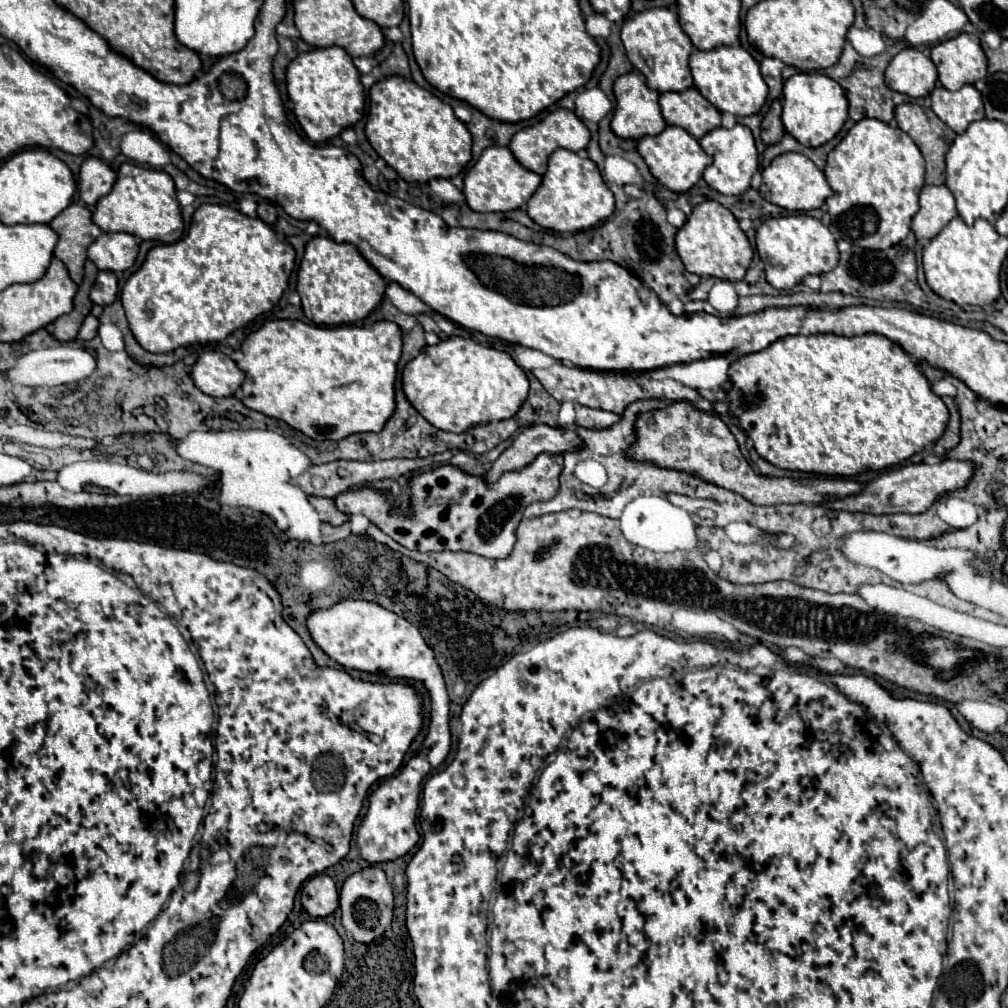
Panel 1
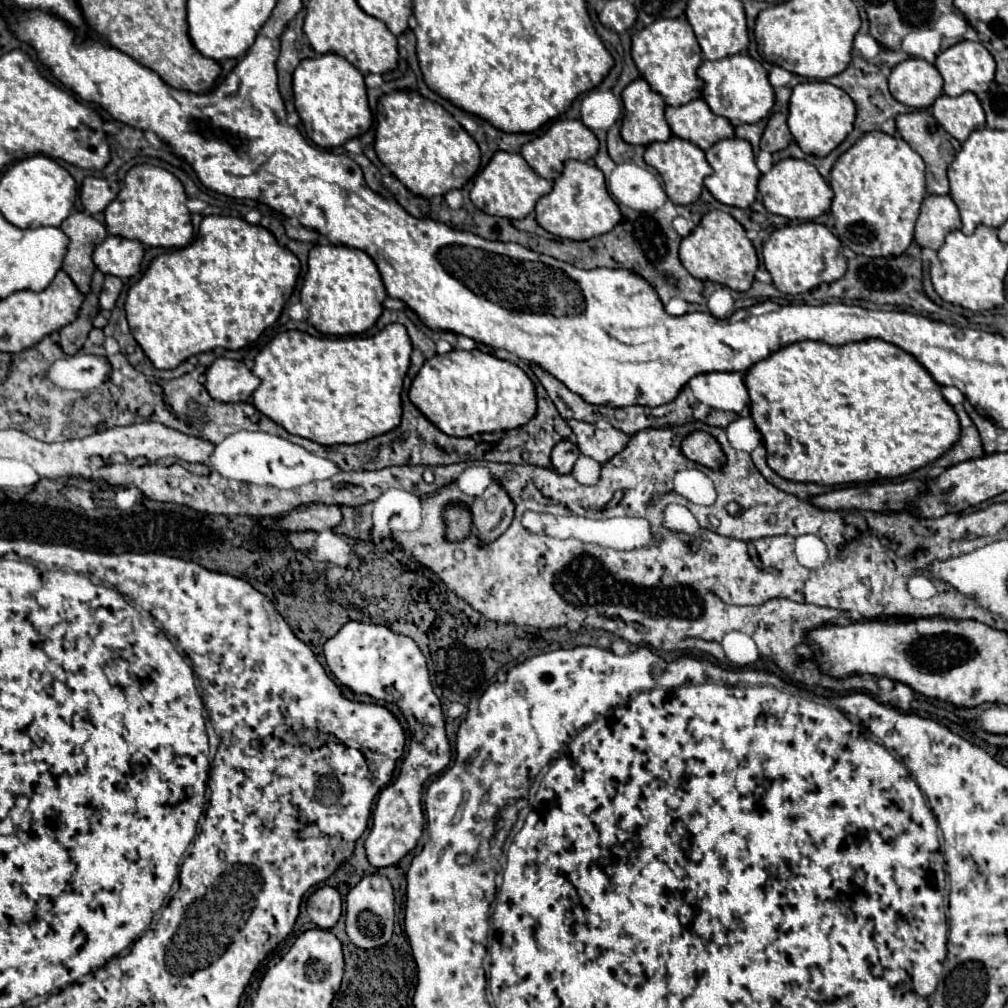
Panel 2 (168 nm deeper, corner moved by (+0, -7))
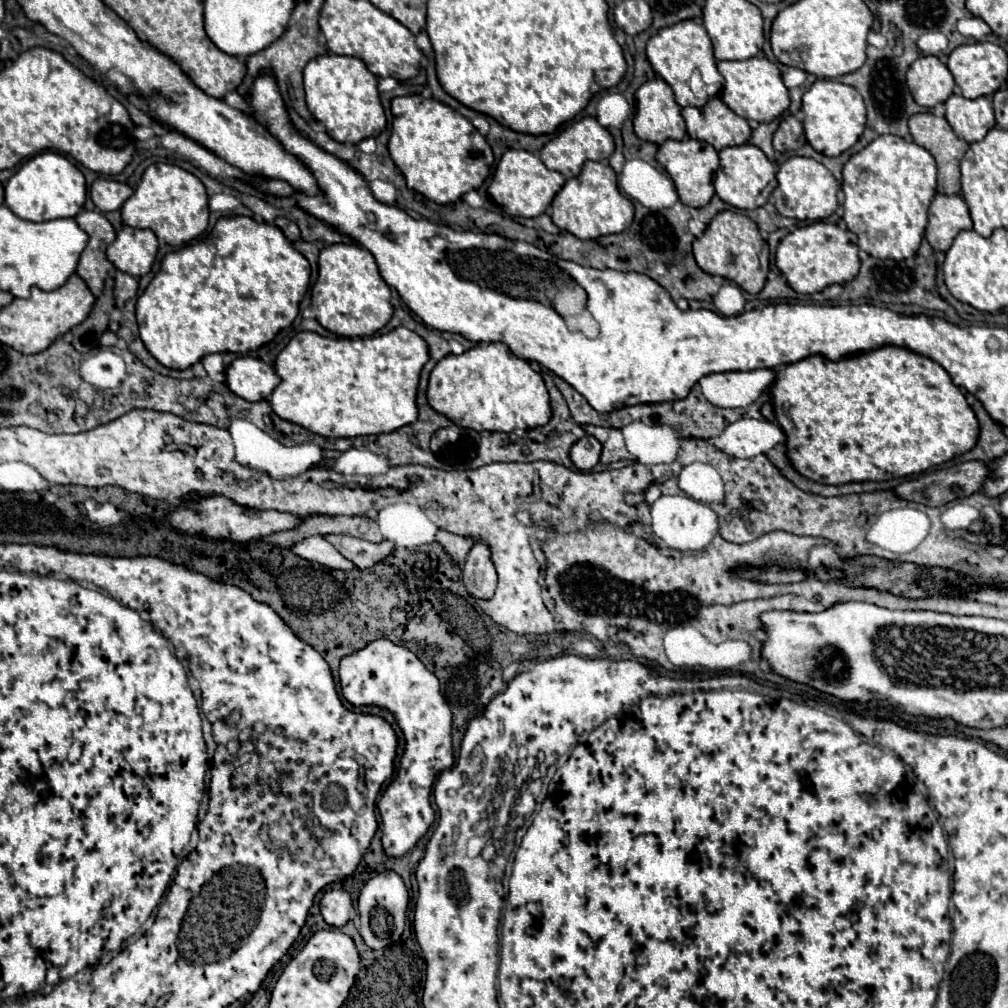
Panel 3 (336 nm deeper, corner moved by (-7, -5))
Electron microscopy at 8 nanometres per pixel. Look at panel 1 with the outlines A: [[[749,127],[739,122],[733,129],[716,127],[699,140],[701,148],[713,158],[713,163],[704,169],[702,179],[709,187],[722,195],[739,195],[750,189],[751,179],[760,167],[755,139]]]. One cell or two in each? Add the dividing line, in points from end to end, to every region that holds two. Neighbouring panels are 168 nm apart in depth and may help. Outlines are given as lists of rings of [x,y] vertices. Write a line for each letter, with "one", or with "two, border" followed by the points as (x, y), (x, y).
A: one

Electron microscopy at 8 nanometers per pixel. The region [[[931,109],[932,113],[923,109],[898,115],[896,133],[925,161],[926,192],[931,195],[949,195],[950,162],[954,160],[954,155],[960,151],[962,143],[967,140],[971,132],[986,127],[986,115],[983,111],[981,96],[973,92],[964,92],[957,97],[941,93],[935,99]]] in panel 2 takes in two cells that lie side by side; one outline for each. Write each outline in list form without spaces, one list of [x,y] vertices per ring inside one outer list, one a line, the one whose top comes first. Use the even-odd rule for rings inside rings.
[[[964,92],[957,97],[941,93],[931,109],[937,122],[960,143],[964,143],[971,132],[986,127],[981,96],[973,92]]]
[[[927,109],[898,115],[896,133],[925,161],[926,192],[931,195],[949,195],[948,167],[954,155],[960,151],[962,143],[950,136]]]

